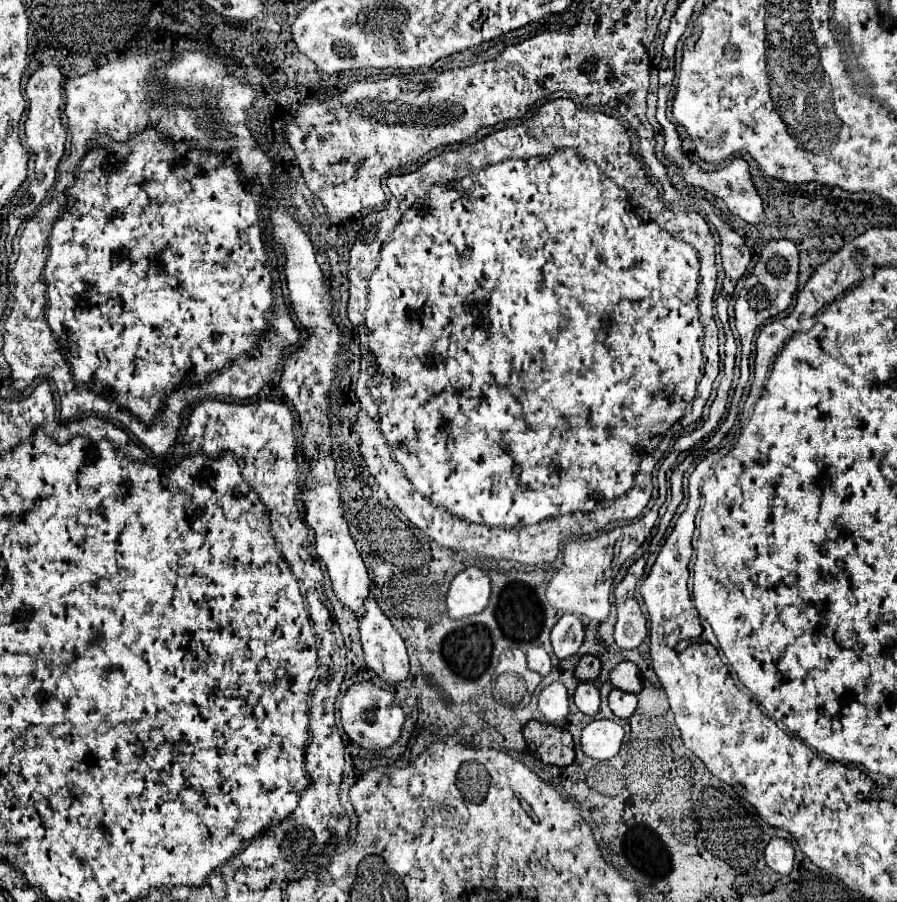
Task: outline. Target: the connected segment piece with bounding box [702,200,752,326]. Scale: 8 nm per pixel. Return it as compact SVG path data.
M706 200L702 203L702 210L715 226L718 236L720 236L720 256L722 256L722 266L724 266L726 278L724 278L724 288L722 288L722 292L718 296L718 316L720 316L722 322L728 318L729 326L729 316L726 314L726 308L728 308L728 302L732 298L732 292L734 292L736 282L748 270L752 252L746 246L744 238L740 234L736 234L719 215L715 214L714 207L709 201Z

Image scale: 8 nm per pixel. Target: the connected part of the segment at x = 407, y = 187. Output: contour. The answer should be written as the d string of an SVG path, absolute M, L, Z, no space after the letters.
M566 98L546 102L534 118L522 122L520 126L492 132L480 138L476 144L462 146L458 150L446 150L434 160L420 166L416 172L390 176L388 188L392 192L388 206L364 218L362 228L356 234L356 242L350 250L350 266L348 266L348 280L350 280L348 318L354 324L359 336L362 363L372 363L370 367L362 368L368 369L368 374L362 376L362 382L356 384L356 396L362 404L358 412L358 434L362 440L360 452L366 460L370 474L386 490L388 498L406 514L406 518L412 524L416 524L420 530L424 530L434 542L442 544L444 548L480 552L488 558L496 558L496 560L504 558L504 560L514 560L520 564L550 564L560 556L562 546L570 542L572 538L600 532L610 522L626 522L626 520L638 518L652 496L652 472L654 472L656 458L648 456L642 462L642 456L650 450L650 438L664 436L666 430L684 416L684 410L688 402L692 400L692 414L686 421L682 418L679 424L686 427L688 426L686 422L694 424L696 420L700 420L702 408L710 396L710 390L720 371L718 329L715 320L712 320L714 316L712 296L716 290L716 274L718 274L716 242L708 230L706 220L698 214L686 214L686 212L674 212L670 218L660 218L662 226L670 228L670 234L676 236L678 240L672 238L666 230L662 230L654 220L648 220L648 212L640 208L647 208L649 202L660 201L659 189L653 182L651 184L646 174L642 174L640 162L630 154L630 138L626 134L626 128L618 122L618 118L606 116L602 112L578 108L572 100L566 100Z

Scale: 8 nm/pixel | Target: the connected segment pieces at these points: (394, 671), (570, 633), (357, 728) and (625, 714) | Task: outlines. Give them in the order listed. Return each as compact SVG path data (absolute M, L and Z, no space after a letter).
M366 598L364 602L364 614L358 618L360 624L360 638L362 638L362 648L364 648L364 658L370 670L374 670L382 680L386 682L400 682L408 676L408 656L406 656L406 646L398 630L392 626L390 618L380 610L378 602L374 598Z
M564 614L558 624L552 628L550 640L552 650L558 658L570 658L578 652L578 648L584 642L584 624L574 614Z
M362 680L362 682L352 684L346 690L342 704L340 704L340 720L350 740L358 742L366 750L380 750L380 748L388 748L390 744L394 744L396 738L400 736L400 730L404 724L404 712L392 692L378 688L370 680Z
M612 688L610 692L610 708L612 712L618 716L618 718L630 718L636 710L636 704L638 704L638 696L632 694L632 692L622 692L618 688Z

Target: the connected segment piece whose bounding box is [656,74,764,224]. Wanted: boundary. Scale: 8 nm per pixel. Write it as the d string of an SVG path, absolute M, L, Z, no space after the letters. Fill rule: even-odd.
M660 74L660 86L658 86L658 112L656 112L656 118L658 118L658 124L662 126L664 130L664 138L666 138L666 146L664 146L664 156L666 160L670 160L672 164L676 164L680 170L682 170L682 180L694 188L704 188L708 192L712 192L716 198L724 200L730 208L732 214L740 216L742 220L746 220L748 224L758 224L762 214L764 214L764 206L762 206L762 198L758 196L752 180L750 180L750 170L748 170L748 164L742 160L742 158L736 158L732 160L728 166L720 168L720 170L714 170L714 172L702 172L698 166L694 166L680 150L680 136L674 128L674 124L666 118L666 100L668 100L668 92L672 88L672 74Z

